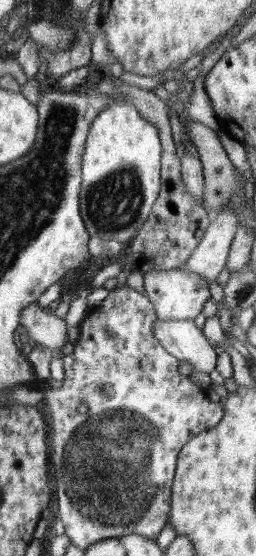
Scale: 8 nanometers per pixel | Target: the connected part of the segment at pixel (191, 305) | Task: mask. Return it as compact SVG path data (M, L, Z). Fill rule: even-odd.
M163 269L163 271L149 271L143 275L143 287L145 287L145 297L149 299L151 307L155 309L155 315L157 319L175 319L175 321L181 321L181 319L189 319L193 321L201 311L203 311L203 305L211 299L209 295L209 289L207 289L209 281L203 279L201 275L193 273L193 271L185 271L185 269Z

